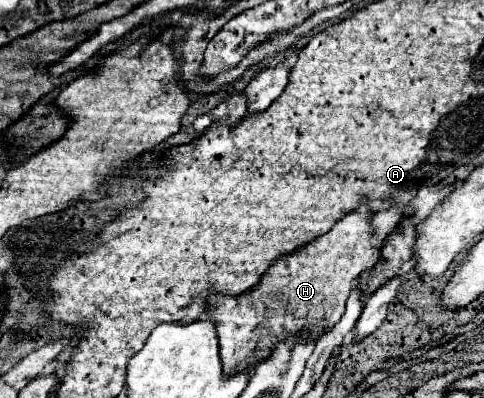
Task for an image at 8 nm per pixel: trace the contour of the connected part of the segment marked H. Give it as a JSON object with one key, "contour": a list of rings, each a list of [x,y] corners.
{"contour":[[[363,199],[361,205],[343,215],[331,231],[319,235],[305,247],[281,255],[265,271],[253,291],[245,291],[245,295],[241,293],[237,297],[221,293],[207,297],[207,313],[217,325],[225,373],[241,371],[265,359],[277,339],[293,335],[297,327],[313,323],[313,319],[325,319],[325,331],[341,319],[353,281],[379,259],[379,249],[373,245],[375,233],[371,219],[369,201]]]}

